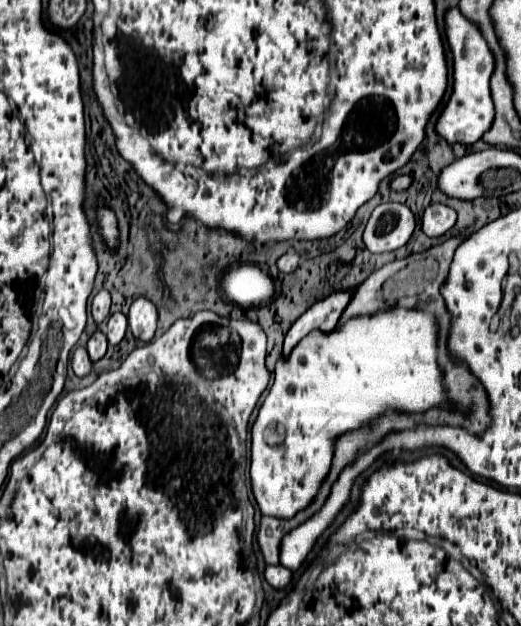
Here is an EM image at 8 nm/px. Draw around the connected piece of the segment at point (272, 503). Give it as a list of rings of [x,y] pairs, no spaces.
[[[401,307],[379,311],[375,315],[355,315],[355,319],[347,319],[343,327],[337,327],[329,333],[311,331],[297,343],[287,359],[281,357],[277,361],[275,381],[253,423],[251,445],[251,483],[263,515],[293,519],[299,511],[313,503],[331,471],[335,439],[339,439],[343,433],[369,427],[373,419],[387,411],[413,415],[425,413],[433,407],[451,407],[451,401],[445,395],[443,371],[437,363],[439,325],[435,321],[437,319],[427,311]]]

